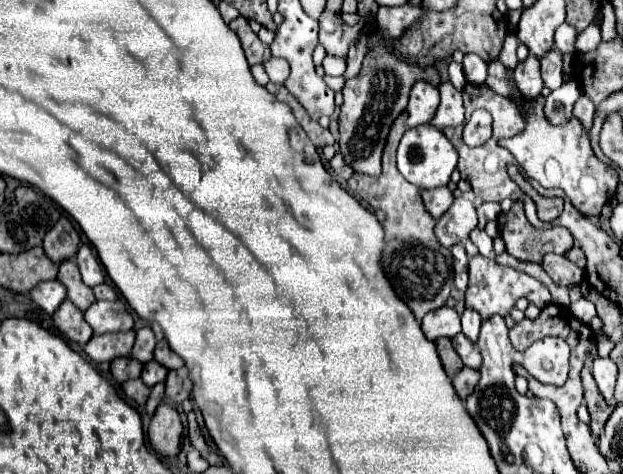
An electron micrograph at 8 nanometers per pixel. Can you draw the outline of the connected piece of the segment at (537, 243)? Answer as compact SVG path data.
M517 200L509 212L501 212L499 232L507 252L521 262L541 264L545 254L567 254L573 248L573 238L567 228L533 228L525 218L521 200Z

